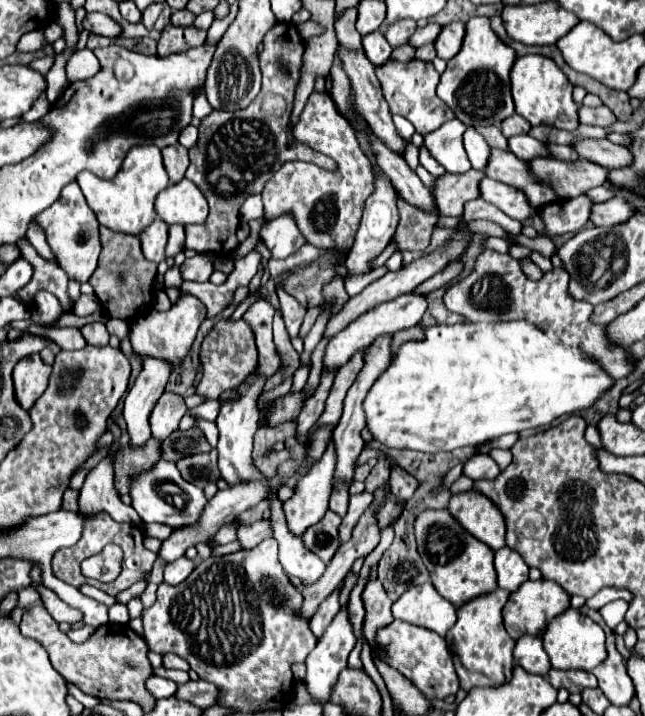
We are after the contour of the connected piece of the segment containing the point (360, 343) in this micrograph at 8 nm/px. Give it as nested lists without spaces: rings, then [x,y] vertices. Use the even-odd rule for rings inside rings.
[[[403,294],[391,302],[381,304],[379,308],[373,308],[371,312],[359,316],[355,322],[351,322],[343,332],[339,332],[339,336],[335,336],[327,344],[327,354],[323,360],[325,368],[341,368],[349,360],[349,356],[353,356],[361,348],[367,348],[381,334],[393,334],[397,330],[407,330],[407,328],[419,324],[427,306],[429,306],[429,302],[427,302],[425,294]]]

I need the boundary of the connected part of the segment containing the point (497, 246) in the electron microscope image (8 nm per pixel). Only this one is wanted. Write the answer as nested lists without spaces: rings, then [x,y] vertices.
[[[486,236],[483,241],[483,246],[501,254],[508,254],[509,252],[509,243],[497,237]]]

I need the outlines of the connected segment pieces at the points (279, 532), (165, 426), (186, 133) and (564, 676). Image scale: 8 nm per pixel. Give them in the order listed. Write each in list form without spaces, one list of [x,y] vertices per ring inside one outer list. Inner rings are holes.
[[[269,496],[271,500],[271,517],[275,528],[273,528],[273,536],[281,546],[281,566],[287,574],[297,576],[301,580],[303,586],[315,584],[323,572],[325,572],[325,564],[313,554],[307,552],[307,548],[303,548],[303,540],[295,540],[295,536],[287,536],[287,522],[283,520],[283,510],[281,510],[281,500],[275,496]]]
[[[165,392],[159,398],[159,404],[151,412],[151,432],[153,438],[163,442],[171,432],[179,428],[179,420],[185,416],[187,406],[179,394]]]
[[[187,126],[187,128],[181,132],[179,142],[181,142],[185,148],[195,146],[195,142],[197,142],[197,128],[195,128],[195,126]]]
[[[551,668],[547,678],[553,688],[565,688],[569,692],[581,692],[583,688],[597,688],[595,676],[587,670],[555,670],[555,668]]]

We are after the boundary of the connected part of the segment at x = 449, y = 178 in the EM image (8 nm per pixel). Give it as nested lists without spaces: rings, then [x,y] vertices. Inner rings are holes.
[[[471,170],[463,174],[445,174],[437,178],[433,196],[437,210],[443,216],[463,216],[463,206],[469,200],[479,198],[479,182],[485,178],[483,172]]]

